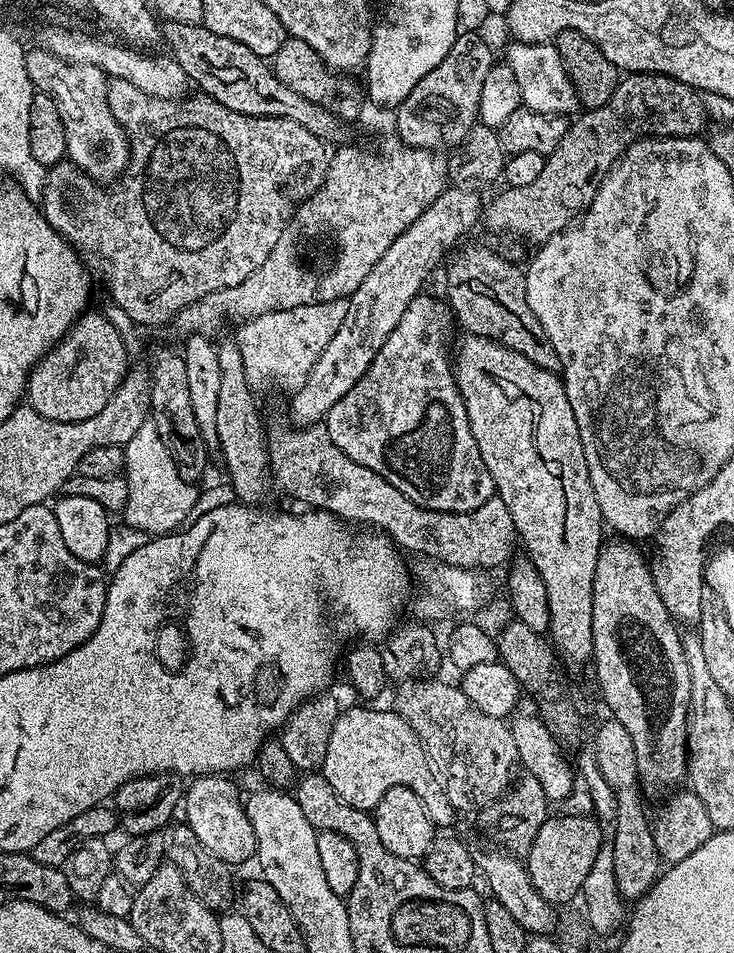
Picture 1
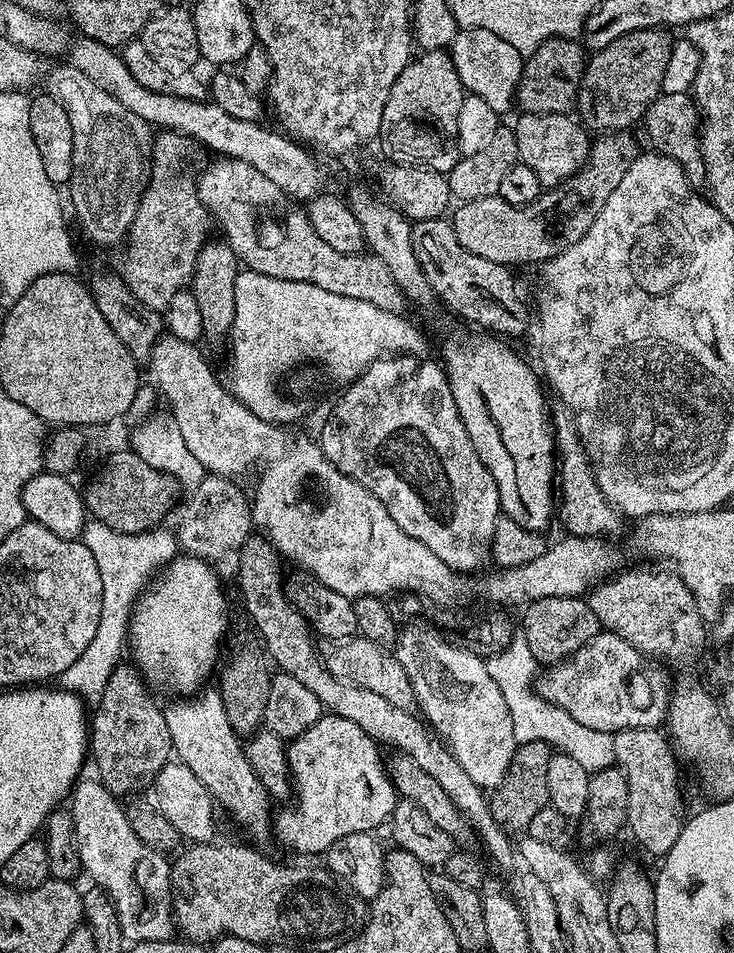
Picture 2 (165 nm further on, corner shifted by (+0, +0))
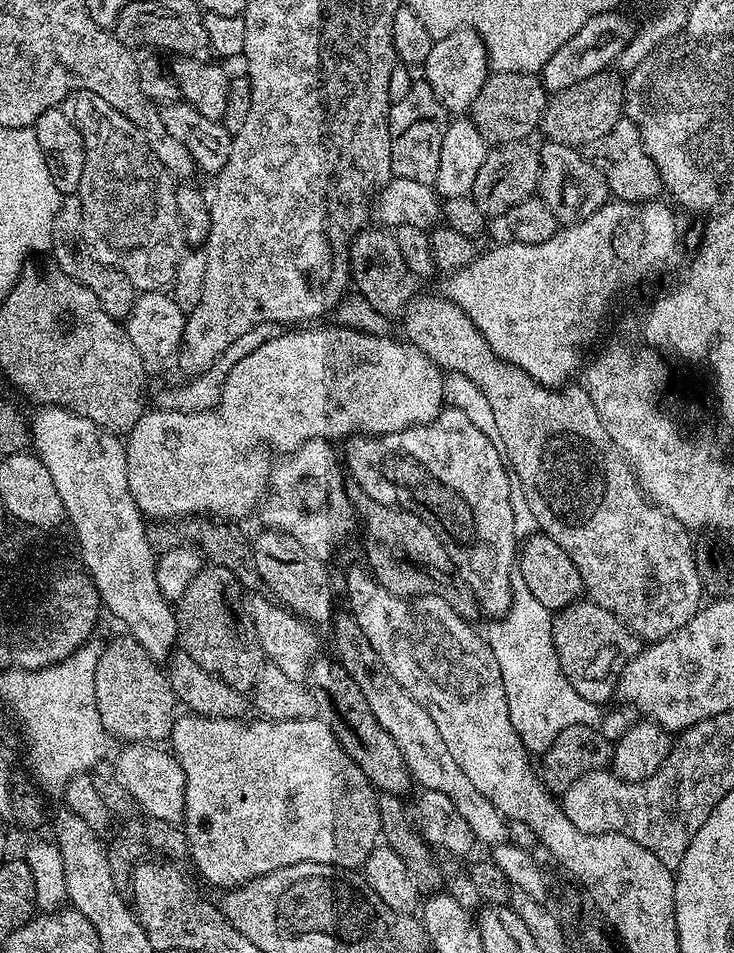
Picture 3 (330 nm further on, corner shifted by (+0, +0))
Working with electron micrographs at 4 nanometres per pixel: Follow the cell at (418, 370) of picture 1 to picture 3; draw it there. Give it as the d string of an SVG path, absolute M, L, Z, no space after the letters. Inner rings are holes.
M448 406L438 414L438 418L434 418L429 424L420 424L416 428L407 428L401 432L386 434L385 436L365 436L363 434L349 436L344 446L344 452L342 448L342 460L354 483L379 504L385 504L391 508L401 508L407 512L413 512L418 518L422 518L422 522L426 522L430 526L430 530L434 530L434 534L438 534L438 538L442 538L442 542L446 546L446 554L450 554L457 573L469 584L470 590L473 591L477 602L480 604L481 613L485 617L487 615L496 616L495 618L507 617L512 607L512 574L518 564L518 540L516 544L518 533L514 522L514 510L512 509L514 499L512 488L514 492L514 484L510 479L505 457L502 455L497 441L486 438L486 434L482 434L482 430L478 430L478 426L474 426L474 422L470 422L470 418L466 418L466 414L462 414L462 410Z

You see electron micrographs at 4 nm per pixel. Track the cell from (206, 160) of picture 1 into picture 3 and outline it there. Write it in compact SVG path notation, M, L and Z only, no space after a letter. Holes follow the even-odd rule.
M365 230L352 239L352 246L348 249L348 267L352 270L352 284L360 287L357 288L359 295L370 302L378 314L395 318L403 313L417 295L418 278L406 266L395 235L388 230L380 231L384 232Z

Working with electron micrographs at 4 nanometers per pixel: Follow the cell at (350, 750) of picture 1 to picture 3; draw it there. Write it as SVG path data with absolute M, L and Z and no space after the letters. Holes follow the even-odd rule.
M180 714L172 724L170 751L182 766L182 774L186 774L186 794L184 795L184 819L182 827L188 839L188 856L196 863L196 868L219 890L239 888L259 876L270 874L274 870L282 870L282 866L294 866L298 862L318 862L329 864L335 868L349 870L363 869L368 855L378 847L381 839L380 815L378 814L378 792L362 774L362 770L342 750L338 738L330 730L330 726L322 719L310 720L265 720L256 718L253 724L247 719L231 720L230 718L206 718L195 714Z

